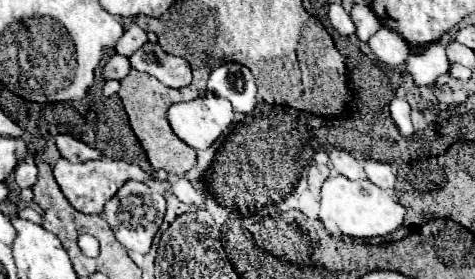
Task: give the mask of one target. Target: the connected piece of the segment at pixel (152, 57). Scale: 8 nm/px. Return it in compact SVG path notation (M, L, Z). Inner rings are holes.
M145 43L131 57L131 67L155 75L167 87L187 87L191 83L191 67L185 59L165 53L159 43Z

